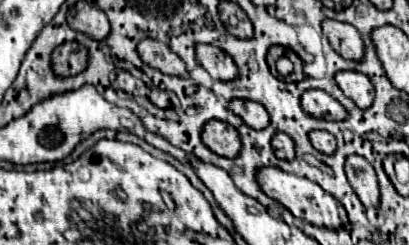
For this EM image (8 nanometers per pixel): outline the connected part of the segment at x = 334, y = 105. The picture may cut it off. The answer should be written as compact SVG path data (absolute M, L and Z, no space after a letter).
M306 90L302 94L302 108L314 118L324 118L324 120L344 120L348 118L346 108L326 94L324 90Z

